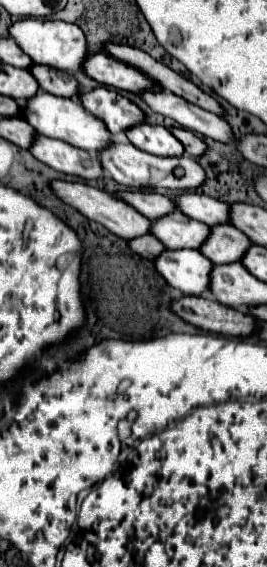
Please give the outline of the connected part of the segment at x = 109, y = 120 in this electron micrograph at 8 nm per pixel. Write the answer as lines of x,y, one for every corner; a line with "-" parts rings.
99,86
91,92
79,94
79,100
89,114
105,122
111,134
125,132
127,128
143,120
143,112
139,110
139,106
135,106
131,100
127,100
113,88

